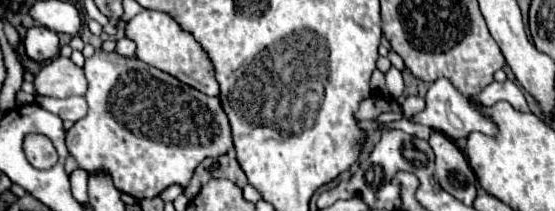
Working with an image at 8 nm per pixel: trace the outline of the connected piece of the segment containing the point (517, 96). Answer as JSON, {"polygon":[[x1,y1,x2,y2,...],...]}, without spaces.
{"polygon":[[493,81,493,83,487,85,475,99,477,99,481,105,495,105,497,101,509,101,509,103,513,103,515,109,519,109,519,111,529,111,527,101,525,101,521,89,519,89,513,81,503,81,503,83]]}

